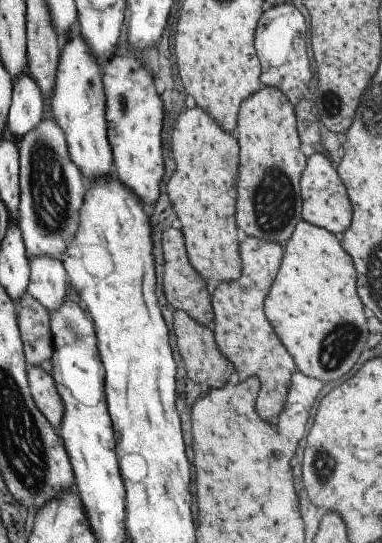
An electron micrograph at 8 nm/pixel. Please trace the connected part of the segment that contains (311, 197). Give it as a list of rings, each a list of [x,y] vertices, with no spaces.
[[[314,152],[305,159],[305,167],[299,180],[301,199],[301,219],[321,227],[339,237],[351,222],[351,209],[348,196],[337,172],[322,153]]]

